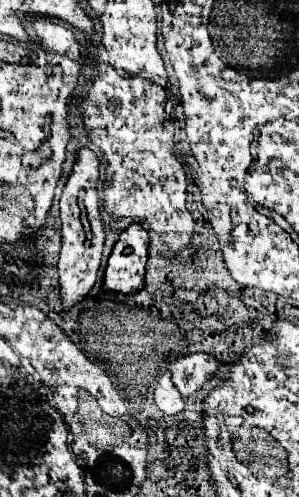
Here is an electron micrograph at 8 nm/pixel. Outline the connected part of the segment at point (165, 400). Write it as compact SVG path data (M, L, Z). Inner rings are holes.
M170 381L164 385L164 389L154 391L154 401L158 405L158 409L166 415L176 415L184 409L184 397L178 393L178 389L170 389Z

